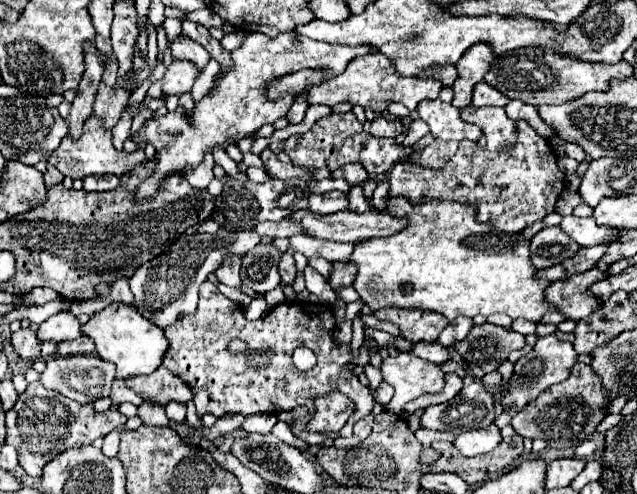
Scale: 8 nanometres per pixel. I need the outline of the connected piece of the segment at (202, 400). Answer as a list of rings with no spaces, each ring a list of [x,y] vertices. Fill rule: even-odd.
[[[209,280],[199,288],[199,306],[191,316],[179,318],[175,324],[165,328],[165,338],[169,340],[169,352],[165,354],[163,366],[171,370],[175,376],[183,378],[191,392],[193,402],[197,406],[197,416],[205,414],[223,416],[229,412],[239,412],[243,416],[269,412],[279,414],[281,410],[291,410],[297,404],[313,406],[317,396],[327,396],[329,392],[341,392],[353,400],[355,412],[347,420],[345,428],[341,428],[339,436],[351,436],[357,420],[365,418],[375,400],[367,386],[363,386],[351,372],[345,368],[349,362],[367,364],[369,362],[369,346],[377,348],[377,344],[367,336],[365,346],[361,348],[359,360],[351,358],[349,346],[337,346],[333,340],[335,318],[329,306],[325,304],[279,304],[265,316],[257,320],[247,320],[243,308],[231,302],[225,294],[217,290]],[[235,336],[241,336],[247,342],[245,354],[229,354],[227,344]],[[299,346],[307,346],[317,354],[317,364],[309,372],[295,370],[291,356]]]

